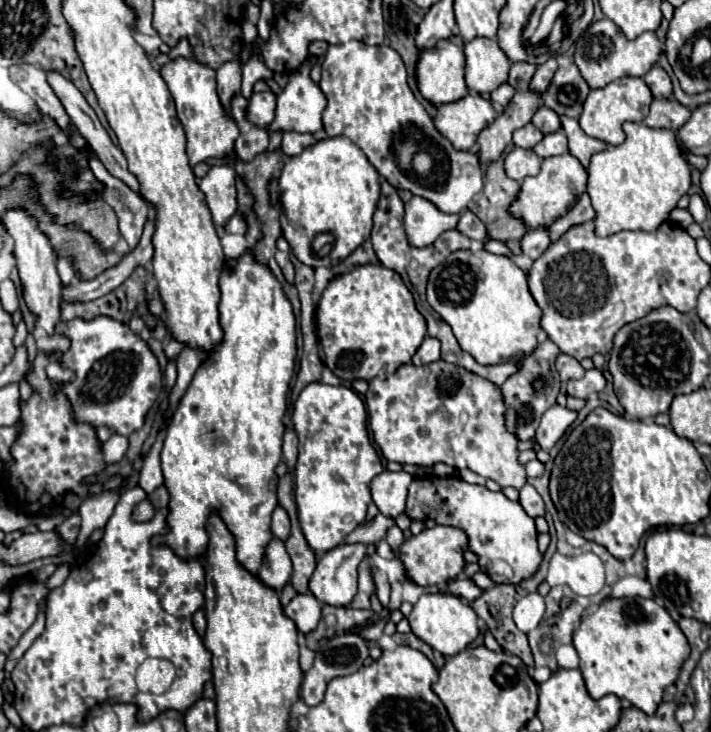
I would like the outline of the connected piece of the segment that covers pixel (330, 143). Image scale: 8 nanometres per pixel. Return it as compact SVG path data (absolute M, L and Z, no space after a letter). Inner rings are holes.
M328 137L304 149L300 155L292 157L280 175L280 223L284 239L290 243L294 255L310 267L334 267L346 259L358 245L370 239L372 215L378 207L380 183L378 173L364 157L364 153L346 137Z

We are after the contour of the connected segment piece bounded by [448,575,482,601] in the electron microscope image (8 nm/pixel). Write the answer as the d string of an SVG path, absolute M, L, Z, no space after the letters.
M462 575L462 577L458 577L454 583L448 585L448 593L456 593L458 597L462 597L462 599L466 599L466 601L474 601L476 597L480 597L482 589L476 587L468 577Z

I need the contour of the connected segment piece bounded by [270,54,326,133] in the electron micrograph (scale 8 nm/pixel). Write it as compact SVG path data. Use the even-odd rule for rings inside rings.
M309 55L306 63L290 75L288 85L278 97L276 119L270 125L280 131L300 131L314 133L322 127L324 111L324 93L310 79L310 65L316 63L317 57Z

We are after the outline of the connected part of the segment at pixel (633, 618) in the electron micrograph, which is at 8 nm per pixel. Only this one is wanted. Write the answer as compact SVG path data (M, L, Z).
M642 597L604 599L574 631L574 647L580 655L580 671L592 699L612 693L648 715L656 711L664 689L676 681L690 653L688 639L668 611L654 599Z

